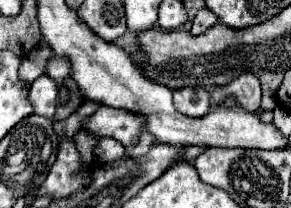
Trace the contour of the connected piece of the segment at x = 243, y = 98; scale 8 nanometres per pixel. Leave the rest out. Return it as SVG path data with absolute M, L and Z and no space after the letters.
M244 72L224 86L214 86L210 94L210 106L220 106L228 96L232 96L236 104L242 106L244 110L260 112L260 100L262 100L260 78L254 76L252 72Z

